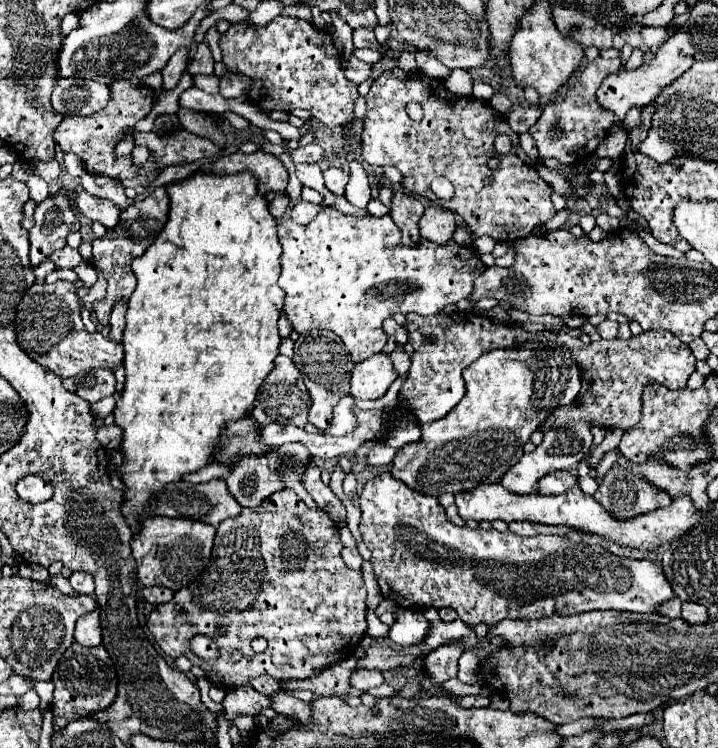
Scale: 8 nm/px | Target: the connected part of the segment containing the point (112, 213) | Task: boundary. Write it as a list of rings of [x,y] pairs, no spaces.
[[[79,190],[75,192],[73,196],[77,208],[93,222],[101,222],[107,230],[113,230],[119,222],[119,216],[121,216],[121,208],[115,206],[111,200],[103,200],[103,198],[97,198],[97,196],[91,196],[87,194],[85,190]]]

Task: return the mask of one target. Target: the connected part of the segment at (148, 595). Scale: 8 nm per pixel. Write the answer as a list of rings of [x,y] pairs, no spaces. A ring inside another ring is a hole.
[[[159,586],[145,587],[142,589],[141,593],[144,600],[153,605],[169,602],[172,600],[174,595],[174,592],[172,590]]]

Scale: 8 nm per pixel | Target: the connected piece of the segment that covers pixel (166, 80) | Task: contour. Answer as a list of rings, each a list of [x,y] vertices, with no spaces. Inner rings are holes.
[[[183,50],[179,54],[173,54],[171,60],[167,62],[167,66],[161,70],[163,74],[163,90],[171,90],[177,86],[185,66],[187,66],[188,50]]]

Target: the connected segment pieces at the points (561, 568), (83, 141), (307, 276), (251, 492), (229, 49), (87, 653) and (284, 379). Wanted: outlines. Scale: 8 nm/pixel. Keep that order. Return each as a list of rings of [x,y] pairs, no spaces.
[[[383,472],[369,480],[359,498],[361,524],[365,546],[371,550],[371,564],[381,586],[381,594],[405,608],[427,608],[427,606],[449,606],[459,618],[475,626],[485,622],[489,626],[505,618],[539,620],[555,612],[559,614],[581,614],[589,610],[625,610],[625,612],[659,612],[659,606],[675,598],[661,566],[651,560],[631,560],[611,554],[603,548],[601,540],[585,536],[577,546],[561,536],[533,536],[517,538],[511,532],[497,530],[471,530],[467,526],[455,526],[447,520],[443,506],[437,498],[423,496],[409,490],[401,480],[395,480],[389,472]]]
[[[129,80],[113,82],[111,90],[113,90],[111,102],[103,110],[89,116],[65,118],[65,122],[59,124],[55,130],[55,142],[63,152],[75,152],[85,162],[85,168],[91,174],[107,174],[107,176],[123,180],[123,178],[133,178],[137,170],[133,168],[131,158],[115,158],[113,148],[119,142],[121,130],[135,126],[141,118],[145,118],[151,112],[155,104],[155,92],[143,84],[135,86]]]
[[[323,208],[317,218],[307,224],[307,226],[299,226],[295,224],[293,220],[283,220],[279,226],[277,226],[277,232],[279,232],[279,242],[283,246],[283,254],[281,254],[281,278],[279,278],[279,286],[285,290],[285,312],[287,312],[287,318],[291,322],[291,326],[297,330],[297,332],[307,332],[307,330],[319,330],[319,328],[327,328],[327,330],[333,330],[341,340],[343,344],[347,346],[353,362],[359,362],[359,360],[365,360],[377,352],[381,352],[383,348],[383,328],[381,328],[381,322],[385,318],[389,318],[393,312],[401,312],[401,314],[409,314],[409,312],[415,312],[415,314],[421,314],[421,316],[431,316],[431,314],[439,314],[447,304],[457,304],[461,298],[469,298],[471,296],[471,290],[473,290],[473,284],[475,284],[475,278],[481,276],[485,272],[485,264],[481,262],[477,250],[473,246],[459,246],[455,240],[449,240],[447,244],[435,244],[427,238],[419,238],[417,244],[413,246],[405,246],[401,242],[401,230],[395,226],[395,222],[391,220],[391,216],[381,216],[381,218],[375,218],[375,216],[369,216],[369,218],[353,218],[353,216],[345,216],[343,212],[335,210],[335,208]]]
[[[291,442],[287,446],[275,446],[265,454],[243,456],[243,460],[231,470],[231,474],[225,482],[227,482],[227,488],[231,490],[231,494],[237,498],[237,502],[241,506],[259,506],[259,502],[263,502],[273,492],[289,488],[289,490],[295,490],[307,506],[317,508],[311,494],[305,490],[305,486],[301,482],[301,476],[305,474],[309,462],[311,462],[309,450],[301,442]]]
[[[277,16],[267,26],[233,22],[229,26],[229,30],[221,34],[219,46],[223,50],[223,64],[231,72],[245,74],[249,80],[257,82],[257,86],[249,88],[249,98],[261,110],[265,110],[265,112],[271,112],[271,110],[291,112],[295,108],[305,108],[325,128],[337,128],[337,126],[343,126],[343,124],[353,120],[355,100],[359,98],[357,84],[353,84],[351,80],[345,78],[343,68],[341,68],[343,54],[333,44],[331,34],[327,34],[325,30],[317,30],[311,22],[305,22],[305,20],[299,20],[293,16]]]
[[[73,642],[63,658],[59,660],[55,674],[53,674],[53,728],[59,732],[63,726],[67,726],[73,720],[85,718],[93,712],[105,710],[117,694],[117,678],[115,678],[115,666],[103,646],[85,648]]]
[[[279,356],[275,362],[275,368],[271,370],[271,374],[265,378],[263,386],[259,388],[259,398],[255,402],[255,410],[253,410],[253,418],[259,424],[295,424],[299,428],[303,428],[307,424],[307,412],[311,408],[311,396],[305,388],[303,376],[299,372],[299,368],[295,366],[295,362],[287,356]]]

